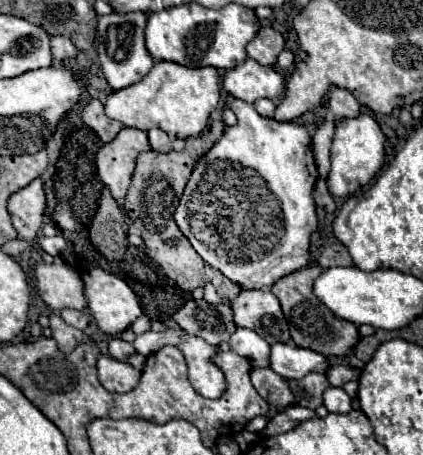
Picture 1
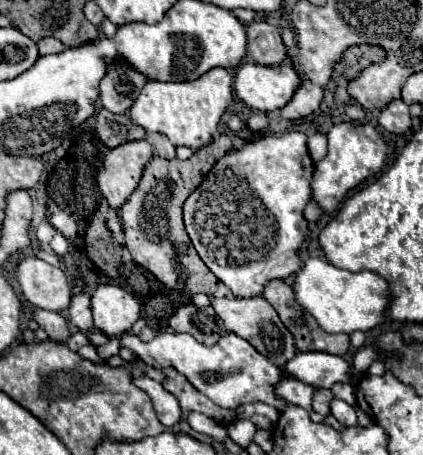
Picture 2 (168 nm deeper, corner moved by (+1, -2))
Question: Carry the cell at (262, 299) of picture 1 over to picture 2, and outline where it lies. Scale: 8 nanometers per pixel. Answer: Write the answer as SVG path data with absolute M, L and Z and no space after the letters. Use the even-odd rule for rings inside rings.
M215 297L215 299L211 299L211 305L217 311L219 319L225 323L227 331L231 331L231 333L243 337L245 341L249 341L261 355L265 355L279 369L283 369L285 363L291 361L297 355L293 335L281 323L277 311L271 307L271 303L267 299L263 299L263 297L251 297L251 299Z

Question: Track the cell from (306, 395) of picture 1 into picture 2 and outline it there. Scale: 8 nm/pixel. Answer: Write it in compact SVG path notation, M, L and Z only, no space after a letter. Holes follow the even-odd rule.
M319 389L313 397L313 411L321 415L329 415L329 403L333 399L333 393L329 389Z

